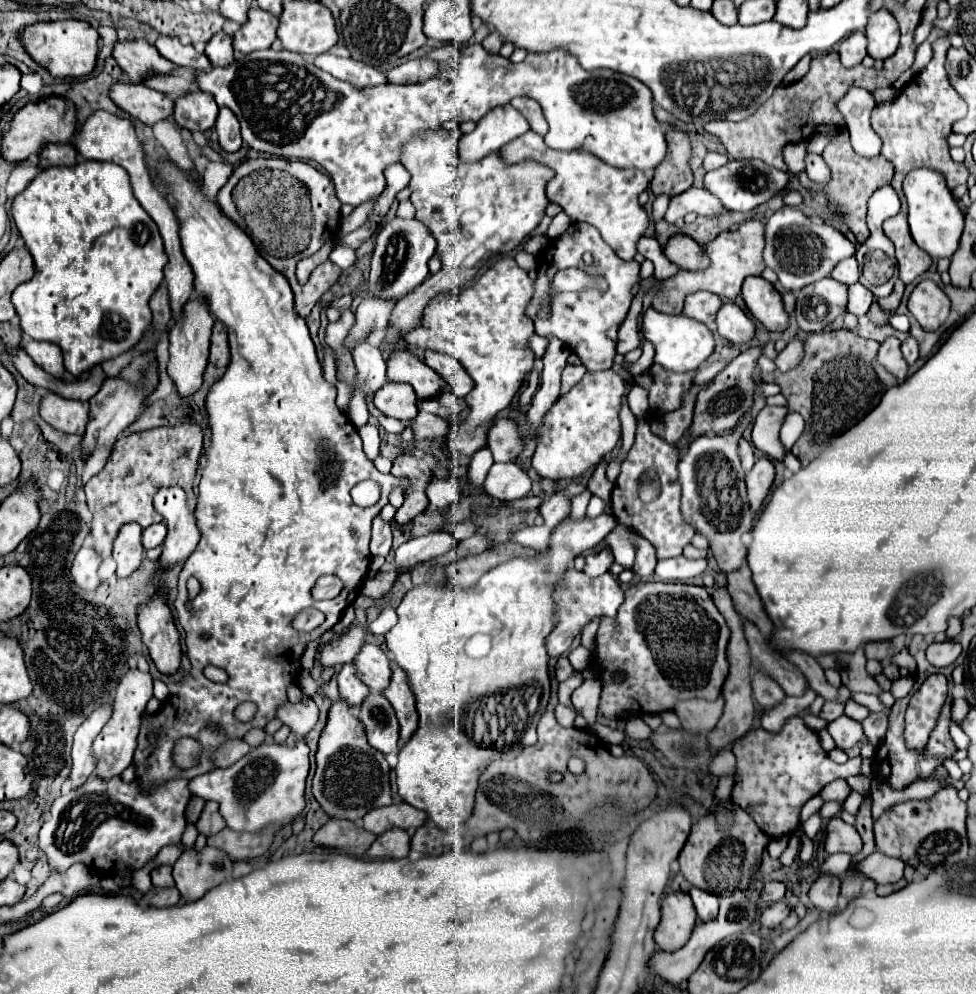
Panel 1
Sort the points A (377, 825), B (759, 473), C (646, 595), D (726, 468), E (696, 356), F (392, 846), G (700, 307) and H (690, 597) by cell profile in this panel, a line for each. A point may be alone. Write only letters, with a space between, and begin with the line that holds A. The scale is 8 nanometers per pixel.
A
B
C H
D
E
F
G

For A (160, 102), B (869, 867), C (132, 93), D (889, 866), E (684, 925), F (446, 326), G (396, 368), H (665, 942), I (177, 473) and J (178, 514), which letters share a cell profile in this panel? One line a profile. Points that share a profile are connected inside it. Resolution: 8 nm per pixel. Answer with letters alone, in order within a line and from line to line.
A C
B D
E H
F
G
I
J

